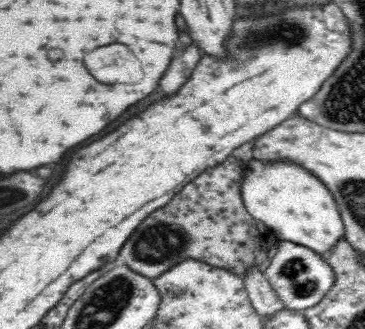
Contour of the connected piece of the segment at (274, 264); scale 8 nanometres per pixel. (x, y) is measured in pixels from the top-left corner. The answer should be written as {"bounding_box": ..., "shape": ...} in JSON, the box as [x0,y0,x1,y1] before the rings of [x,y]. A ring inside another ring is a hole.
{"bounding_box":[264,240,336,312],"shape":[[[281,240],[277,247],[278,252],[272,256],[264,273],[285,308],[302,312],[317,305],[336,282],[336,273],[330,263],[314,250],[294,242]]]}

